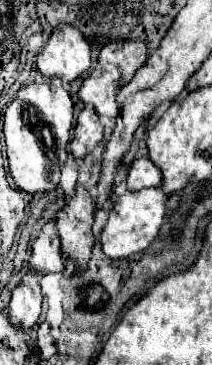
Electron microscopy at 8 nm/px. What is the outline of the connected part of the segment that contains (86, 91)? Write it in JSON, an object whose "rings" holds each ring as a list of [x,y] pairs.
{"rings":[[[135,40],[135,42],[111,42],[111,44],[105,44],[101,48],[101,52],[99,52],[97,68],[83,80],[83,84],[79,88],[79,98],[85,104],[93,104],[93,108],[97,110],[97,114],[101,118],[115,120],[117,112],[119,112],[115,96],[123,88],[123,84],[127,84],[135,76],[135,72],[145,64],[145,60],[147,60],[147,46],[143,42],[139,42],[139,40]]]}

